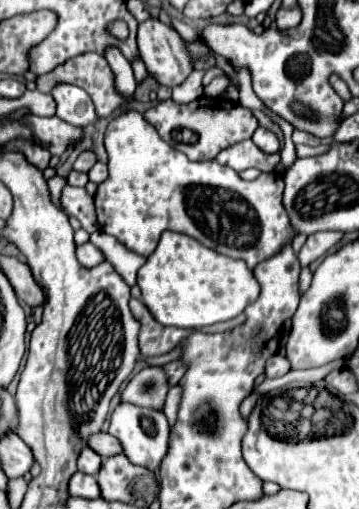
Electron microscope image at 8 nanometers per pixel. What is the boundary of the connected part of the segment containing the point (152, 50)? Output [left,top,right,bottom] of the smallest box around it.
[137,19,191,85]

